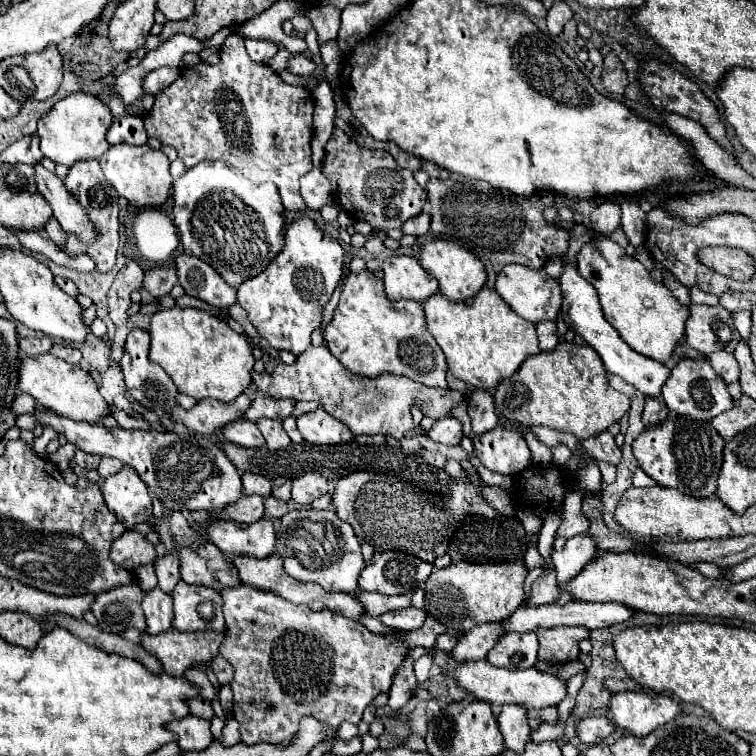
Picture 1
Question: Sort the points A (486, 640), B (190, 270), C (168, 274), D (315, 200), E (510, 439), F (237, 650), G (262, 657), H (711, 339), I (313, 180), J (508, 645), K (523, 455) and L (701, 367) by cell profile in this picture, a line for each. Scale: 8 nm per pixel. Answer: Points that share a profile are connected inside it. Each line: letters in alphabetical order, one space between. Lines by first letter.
A
B
C
D I
E K
F G
H
J
L

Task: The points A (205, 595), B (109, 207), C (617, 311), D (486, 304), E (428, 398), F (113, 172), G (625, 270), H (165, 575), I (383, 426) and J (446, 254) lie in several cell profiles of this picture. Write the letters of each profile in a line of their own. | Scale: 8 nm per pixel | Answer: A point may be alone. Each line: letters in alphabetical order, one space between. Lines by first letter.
A
B
C G
D
E I
F
H
J

